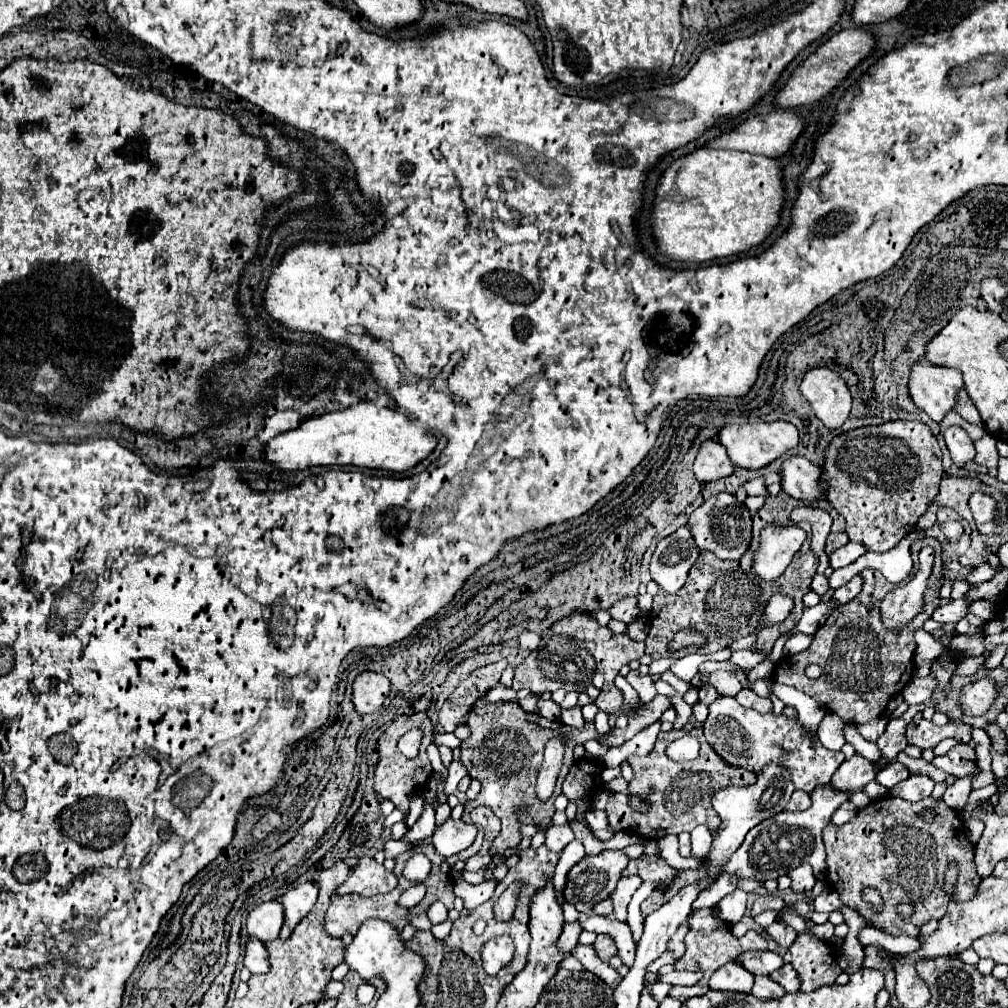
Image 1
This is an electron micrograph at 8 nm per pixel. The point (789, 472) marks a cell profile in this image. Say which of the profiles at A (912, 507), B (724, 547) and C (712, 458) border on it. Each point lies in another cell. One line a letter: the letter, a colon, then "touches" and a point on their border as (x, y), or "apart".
A: touches (821, 483)
B: apart
C: apart

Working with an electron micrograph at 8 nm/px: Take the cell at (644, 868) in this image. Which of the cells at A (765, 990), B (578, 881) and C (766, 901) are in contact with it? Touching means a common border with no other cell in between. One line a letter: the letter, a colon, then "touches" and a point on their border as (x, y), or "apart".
A: apart
B: touches (625, 867)
C: apart

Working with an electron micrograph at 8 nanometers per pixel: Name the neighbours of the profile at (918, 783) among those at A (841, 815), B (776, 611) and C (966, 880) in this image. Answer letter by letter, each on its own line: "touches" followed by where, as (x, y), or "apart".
A: apart
B: apart
C: touches (908, 800)

